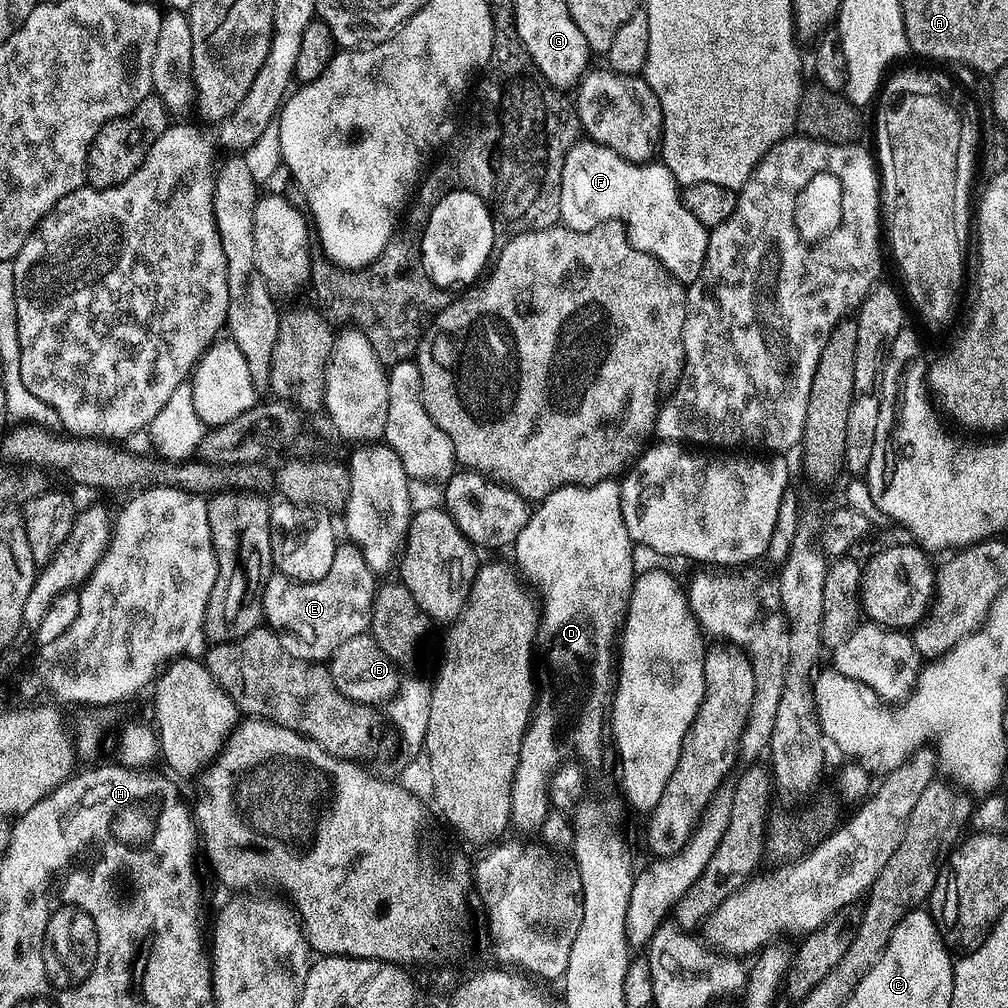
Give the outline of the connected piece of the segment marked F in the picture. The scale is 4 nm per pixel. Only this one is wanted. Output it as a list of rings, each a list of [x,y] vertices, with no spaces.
[[[595,142],[587,143],[577,143],[572,149],[568,173],[564,179],[563,215],[574,224],[590,224],[607,216],[626,218],[632,224],[632,236],[637,248],[645,248],[647,252],[658,254],[680,280],[689,286],[695,284],[706,266],[710,228],[709,225],[698,222],[694,214],[690,214],[679,204],[669,169],[664,166],[632,167],[619,160],[606,146]]]

